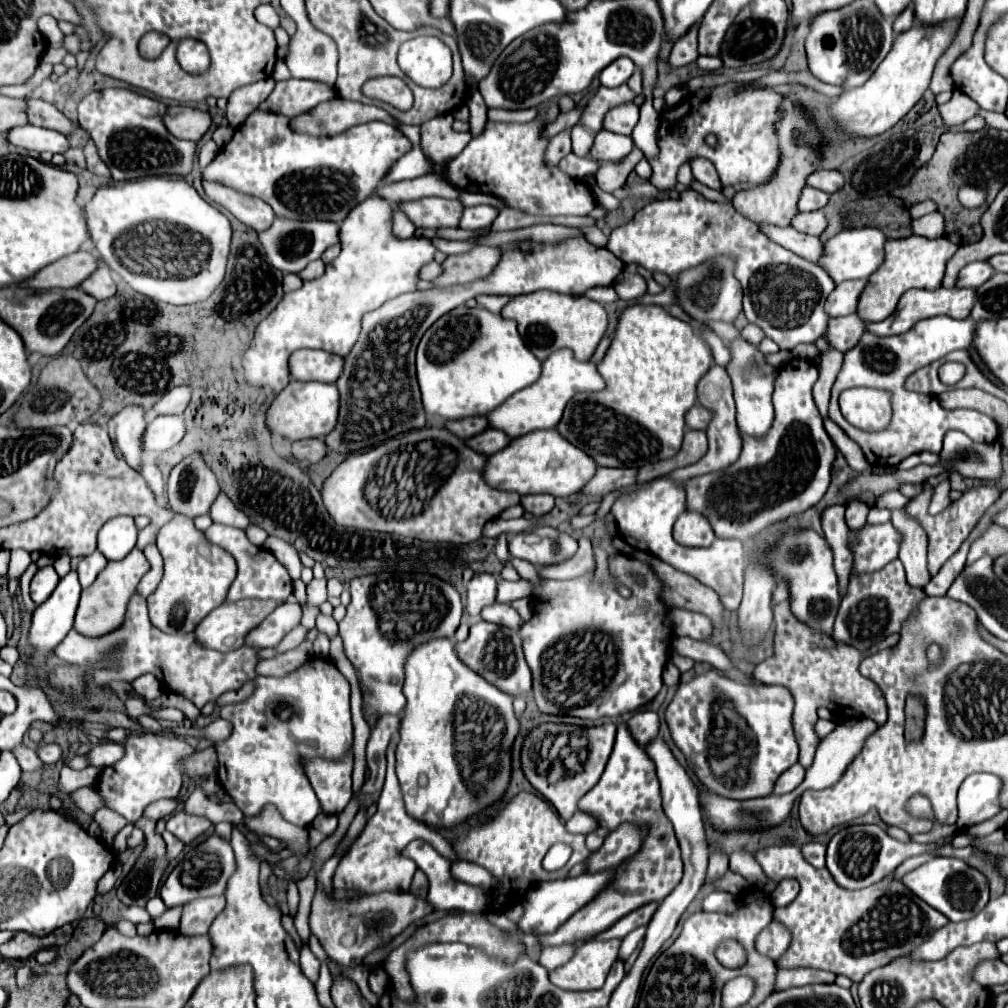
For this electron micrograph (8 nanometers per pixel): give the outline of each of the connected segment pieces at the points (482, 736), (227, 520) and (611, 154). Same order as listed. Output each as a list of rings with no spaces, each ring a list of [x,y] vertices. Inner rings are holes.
[[[436,639],[436,641],[426,641],[424,645],[412,649],[412,653],[408,655],[408,661],[404,663],[406,669],[406,681],[404,681],[404,695],[406,695],[406,709],[404,709],[404,721],[400,723],[400,741],[396,747],[396,775],[400,781],[400,789],[404,795],[404,803],[406,803],[406,811],[414,817],[420,819],[428,825],[440,825],[440,827],[452,827],[462,823],[468,815],[478,813],[482,809],[486,809],[488,805],[492,805],[496,799],[502,797],[502,793],[506,791],[506,785],[510,781],[510,747],[512,741],[518,733],[518,719],[512,711],[512,695],[504,693],[502,689],[496,689],[496,685],[490,685],[488,681],[484,681],[484,677],[480,677],[478,673],[472,673],[472,669],[468,669],[460,657],[456,657],[456,649],[454,643],[450,639]]]
[[[224,493],[218,495],[218,501],[212,505],[210,509],[210,517],[214,523],[222,523],[222,525],[234,525],[234,527],[240,527],[240,529],[248,529],[250,520],[244,513],[240,513],[240,509],[232,507],[232,501],[226,499]]]
[[[602,129],[594,139],[590,155],[598,161],[620,161],[632,151],[632,147],[634,147],[632,137],[616,135],[616,133]]]

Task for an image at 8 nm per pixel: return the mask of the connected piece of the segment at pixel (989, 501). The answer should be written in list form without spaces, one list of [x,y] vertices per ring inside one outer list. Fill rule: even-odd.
[[[983,482],[978,487],[972,487],[972,489],[964,491],[958,501],[954,501],[952,505],[948,505],[948,509],[944,509],[942,513],[938,513],[938,515],[932,517],[932,515],[928,515],[928,503],[930,503],[932,489],[926,487],[918,497],[914,497],[906,505],[908,515],[912,515],[914,519],[918,519],[922,523],[922,527],[926,529],[928,539],[930,539],[930,547],[928,547],[928,571],[940,571],[940,567],[960,549],[960,545],[968,539],[968,535],[978,525],[980,517],[984,517],[984,513],[996,503],[1000,494],[1000,490],[995,485]]]

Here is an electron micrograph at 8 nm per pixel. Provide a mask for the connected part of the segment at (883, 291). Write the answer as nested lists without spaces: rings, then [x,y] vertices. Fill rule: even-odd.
[[[912,235],[906,239],[890,239],[886,243],[886,259],[884,259],[882,267],[870,275],[868,285],[860,295],[858,315],[868,323],[884,321],[886,317],[890,317],[896,311],[900,297],[908,289],[912,289],[912,287],[938,289],[942,285],[946,263],[956,253],[956,249],[958,249],[958,245],[954,245],[946,237],[924,239],[918,235]]]

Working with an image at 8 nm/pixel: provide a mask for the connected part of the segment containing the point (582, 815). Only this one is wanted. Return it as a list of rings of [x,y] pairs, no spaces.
[[[576,811],[574,817],[566,823],[566,829],[570,833],[582,833],[582,835],[588,835],[592,831],[598,829],[598,819],[586,811]]]

